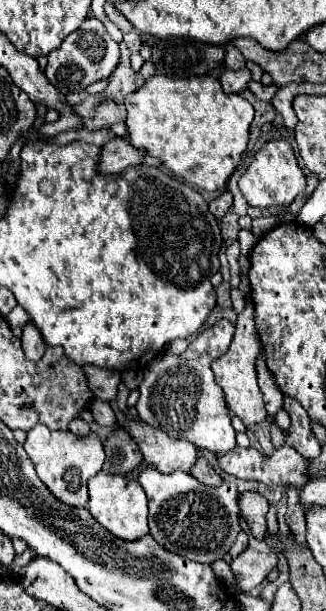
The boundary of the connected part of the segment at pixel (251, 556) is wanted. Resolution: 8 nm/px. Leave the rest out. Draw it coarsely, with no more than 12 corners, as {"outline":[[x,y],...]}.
{"outline":[[239,516],[249,545],[231,561],[241,593],[257,587],[277,565],[267,541],[253,537]]}

